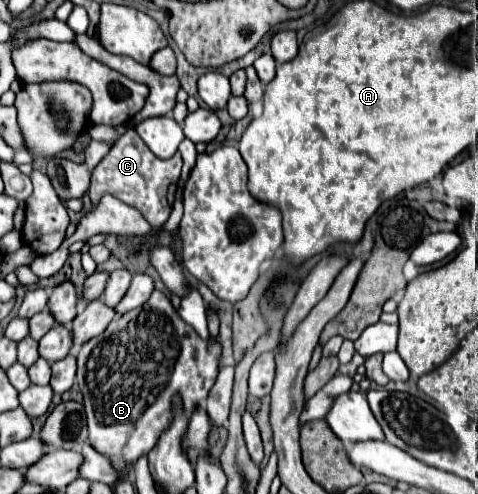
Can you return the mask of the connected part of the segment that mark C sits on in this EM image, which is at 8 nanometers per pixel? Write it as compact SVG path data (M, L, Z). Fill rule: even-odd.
M126 128L126 132L118 138L118 142L114 142L110 152L102 158L98 168L94 168L92 184L90 184L90 192L88 192L88 196L92 200L92 206L96 206L102 196L112 194L120 202L136 208L148 220L148 224L152 226L152 234L144 234L144 236L114 234L118 244L124 246L128 250L128 254L138 254L142 244L150 236L156 236L162 230L164 222L168 220L168 216L172 212L176 184L178 184L178 178L180 178L180 168L182 168L180 154L174 154L168 160L160 160L160 158L152 156L152 152L140 140L140 136L136 134L134 128Z

